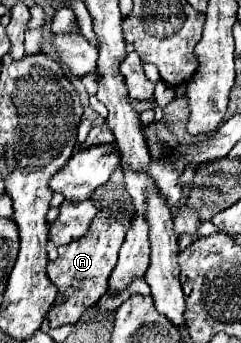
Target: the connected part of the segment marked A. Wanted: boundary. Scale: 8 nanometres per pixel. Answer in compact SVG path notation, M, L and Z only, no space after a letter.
M97 215L83 237L57 249L59 257L47 265L47 277L65 295L65 301L49 311L47 319L51 327L75 323L79 315L87 307L91 307L91 303L99 301L99 297L107 291L107 279L111 275L111 269L115 269L117 253L123 245L123 235L127 233L127 227L131 227L131 223L107 223L103 215Z

